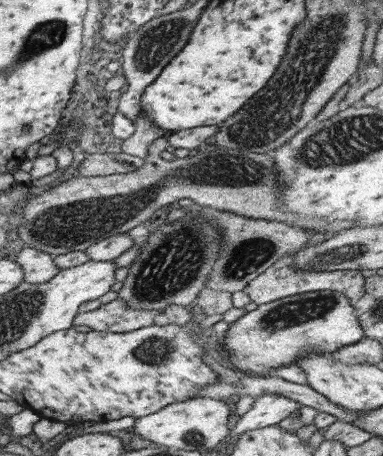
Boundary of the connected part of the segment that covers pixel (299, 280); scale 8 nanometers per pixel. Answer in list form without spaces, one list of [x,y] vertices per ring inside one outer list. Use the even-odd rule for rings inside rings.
[[[295,253],[284,254],[275,265],[271,265],[269,269],[265,269],[256,279],[251,279],[242,290],[249,302],[263,305],[282,299],[283,297],[290,297],[291,295],[301,295],[311,291],[330,290],[341,293],[350,303],[354,303],[358,298],[361,298],[364,292],[364,278],[361,276],[359,270],[341,270],[341,271],[299,271],[299,269],[292,269],[292,257]]]

